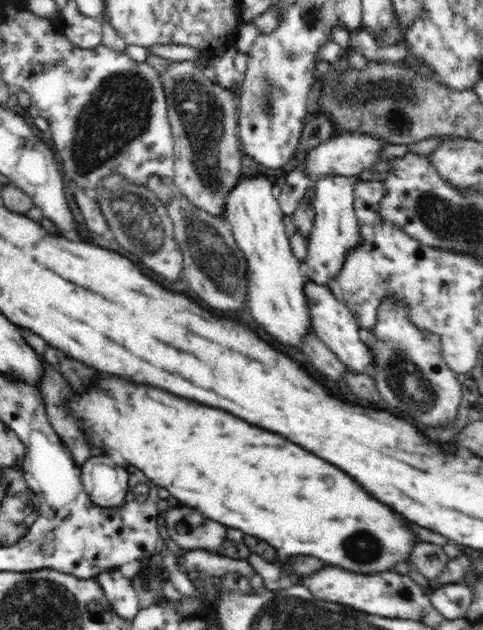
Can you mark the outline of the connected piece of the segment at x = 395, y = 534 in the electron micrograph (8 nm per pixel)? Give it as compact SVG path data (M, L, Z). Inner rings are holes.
M116 377L98 378L86 392L75 392L72 399L66 399L66 408L80 420L88 444L97 445L106 454L120 451L128 465L144 469L142 472L153 485L165 487L182 505L268 541L278 555L312 555L354 573L392 570L398 561L411 557L412 547L418 543L416 533L394 509L370 497L342 469L276 433L258 429L220 409L172 397L156 387L132 385Z

